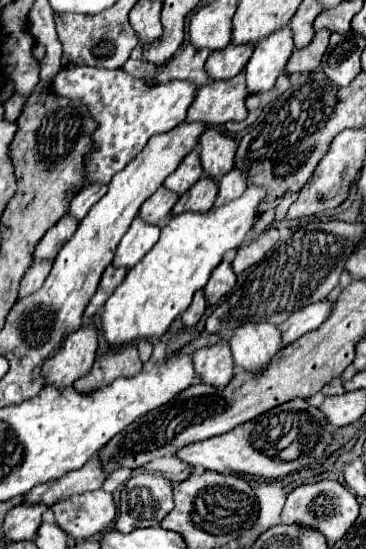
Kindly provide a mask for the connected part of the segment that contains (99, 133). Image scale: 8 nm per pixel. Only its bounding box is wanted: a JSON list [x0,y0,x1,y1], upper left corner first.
[53,67,197,185]

